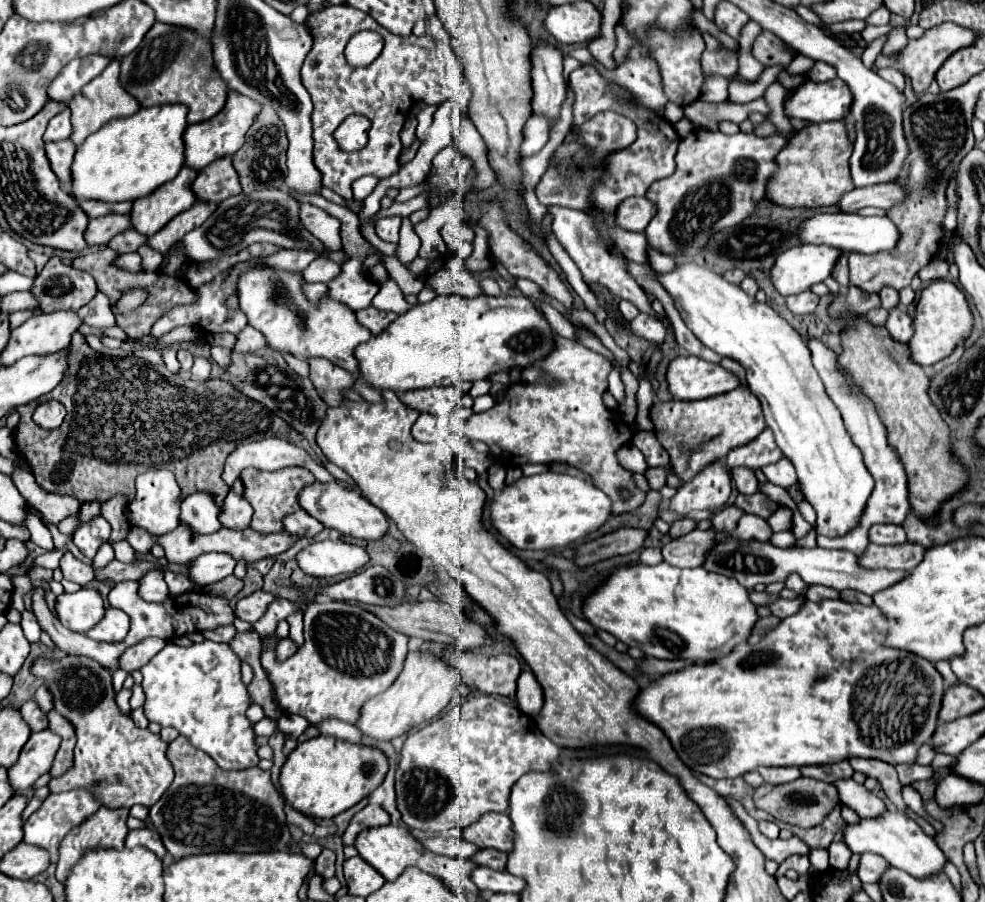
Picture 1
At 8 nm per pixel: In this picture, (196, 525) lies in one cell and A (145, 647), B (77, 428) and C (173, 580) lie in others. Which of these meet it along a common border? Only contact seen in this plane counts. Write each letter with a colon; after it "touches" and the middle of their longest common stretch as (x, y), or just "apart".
A: apart
B: touches (207, 493)
C: apart

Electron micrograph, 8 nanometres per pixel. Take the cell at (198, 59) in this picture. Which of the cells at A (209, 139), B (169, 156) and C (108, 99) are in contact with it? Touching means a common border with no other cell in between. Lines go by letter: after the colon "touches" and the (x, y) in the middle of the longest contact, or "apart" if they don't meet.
A: touches (216, 113)
B: touches (171, 103)
C: touches (125, 87)

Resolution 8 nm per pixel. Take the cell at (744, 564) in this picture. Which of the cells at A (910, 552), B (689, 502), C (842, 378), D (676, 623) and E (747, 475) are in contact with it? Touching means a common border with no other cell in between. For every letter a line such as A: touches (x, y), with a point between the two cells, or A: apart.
A: touches (879, 568)
B: apart
C: touches (838, 548)
D: touches (727, 575)
E: apart

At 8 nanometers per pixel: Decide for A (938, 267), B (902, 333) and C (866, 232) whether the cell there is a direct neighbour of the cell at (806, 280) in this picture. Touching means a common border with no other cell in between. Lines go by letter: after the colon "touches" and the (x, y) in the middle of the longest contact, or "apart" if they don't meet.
A: apart
B: apart
C: touches (823, 244)

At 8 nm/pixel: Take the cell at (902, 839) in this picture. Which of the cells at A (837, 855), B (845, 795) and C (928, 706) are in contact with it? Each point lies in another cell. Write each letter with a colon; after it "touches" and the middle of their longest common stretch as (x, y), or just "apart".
A: touches (847, 846)
B: touches (873, 817)
C: apart

